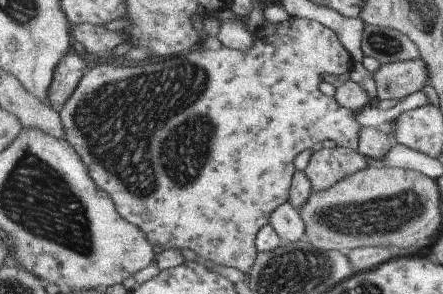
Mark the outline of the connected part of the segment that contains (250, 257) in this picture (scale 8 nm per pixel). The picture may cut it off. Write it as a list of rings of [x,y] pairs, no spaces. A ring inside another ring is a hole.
[[[292,16],[280,23],[266,20],[253,33],[255,44],[247,50],[232,49],[222,45],[217,50],[198,49],[198,51],[192,51],[182,57],[156,61],[156,63],[148,63],[148,65],[138,65],[138,67],[120,67],[120,65],[101,61],[84,74],[69,101],[58,109],[64,127],[67,129],[67,139],[76,146],[82,159],[91,164],[90,175],[98,183],[98,187],[102,187],[110,195],[114,195],[114,201],[118,203],[118,211],[122,211],[124,219],[141,227],[146,237],[154,245],[159,243],[166,250],[188,248],[196,253],[198,259],[208,259],[216,264],[234,267],[245,274],[249,274],[253,269],[260,252],[257,248],[258,233],[270,223],[272,213],[289,201],[293,177],[296,173],[296,157],[308,148],[317,148],[326,139],[334,141],[338,146],[359,151],[362,127],[358,123],[356,112],[339,104],[335,97],[327,97],[320,91],[320,83],[324,81],[326,73],[336,76],[344,75],[344,73],[349,73],[354,62],[349,48],[341,42],[333,29],[318,20]],[[188,83],[190,83],[190,113],[184,109],[184,97],[186,97]],[[188,117],[190,117],[190,135],[174,135],[174,129],[180,123],[184,123]]]

